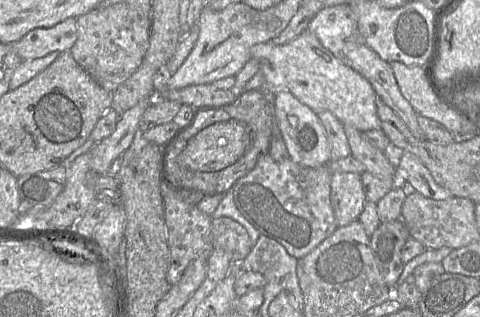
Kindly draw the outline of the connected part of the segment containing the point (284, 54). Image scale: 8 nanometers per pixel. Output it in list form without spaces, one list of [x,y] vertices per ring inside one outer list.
[[[308,29],[283,45],[271,41],[256,44],[250,54],[259,62],[266,85],[273,90],[288,90],[316,114],[328,110],[342,124],[349,124],[361,132],[381,128],[376,93],[369,81],[335,57]]]

